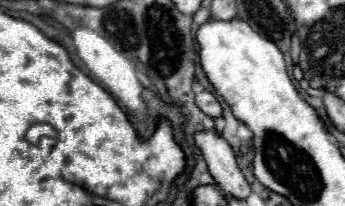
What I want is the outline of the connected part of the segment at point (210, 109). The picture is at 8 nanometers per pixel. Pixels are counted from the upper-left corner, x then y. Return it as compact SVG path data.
M202 90L202 92L196 94L196 104L208 116L220 116L222 114L222 106L220 106L218 98L212 92L208 92L208 90Z

